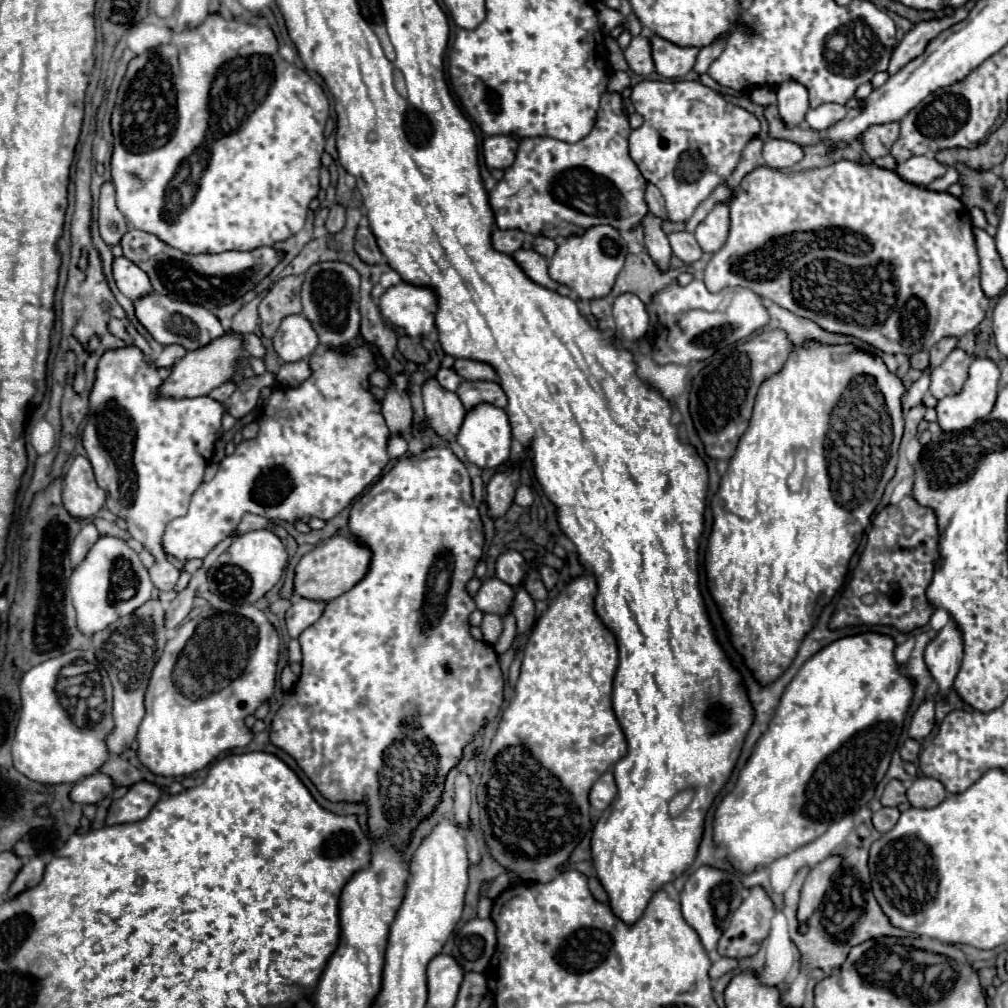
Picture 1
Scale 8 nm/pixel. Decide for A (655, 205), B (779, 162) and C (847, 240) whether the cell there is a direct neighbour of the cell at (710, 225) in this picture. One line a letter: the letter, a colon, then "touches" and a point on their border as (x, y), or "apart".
A: apart
B: apart
C: touches (728, 231)

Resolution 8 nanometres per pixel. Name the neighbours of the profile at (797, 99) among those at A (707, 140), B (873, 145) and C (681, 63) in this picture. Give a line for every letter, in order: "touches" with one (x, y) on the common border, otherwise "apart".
A: apart
B: apart
C: apart

